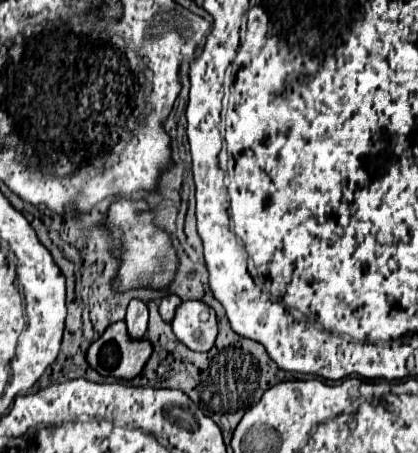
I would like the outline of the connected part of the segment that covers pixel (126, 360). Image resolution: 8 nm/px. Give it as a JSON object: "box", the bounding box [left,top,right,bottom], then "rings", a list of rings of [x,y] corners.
{"box":[87,321,151,379],"rings":[[[125,321],[113,323],[87,349],[87,363],[103,377],[133,379],[141,373],[151,357],[151,343],[147,339],[133,341],[127,337]]]}

